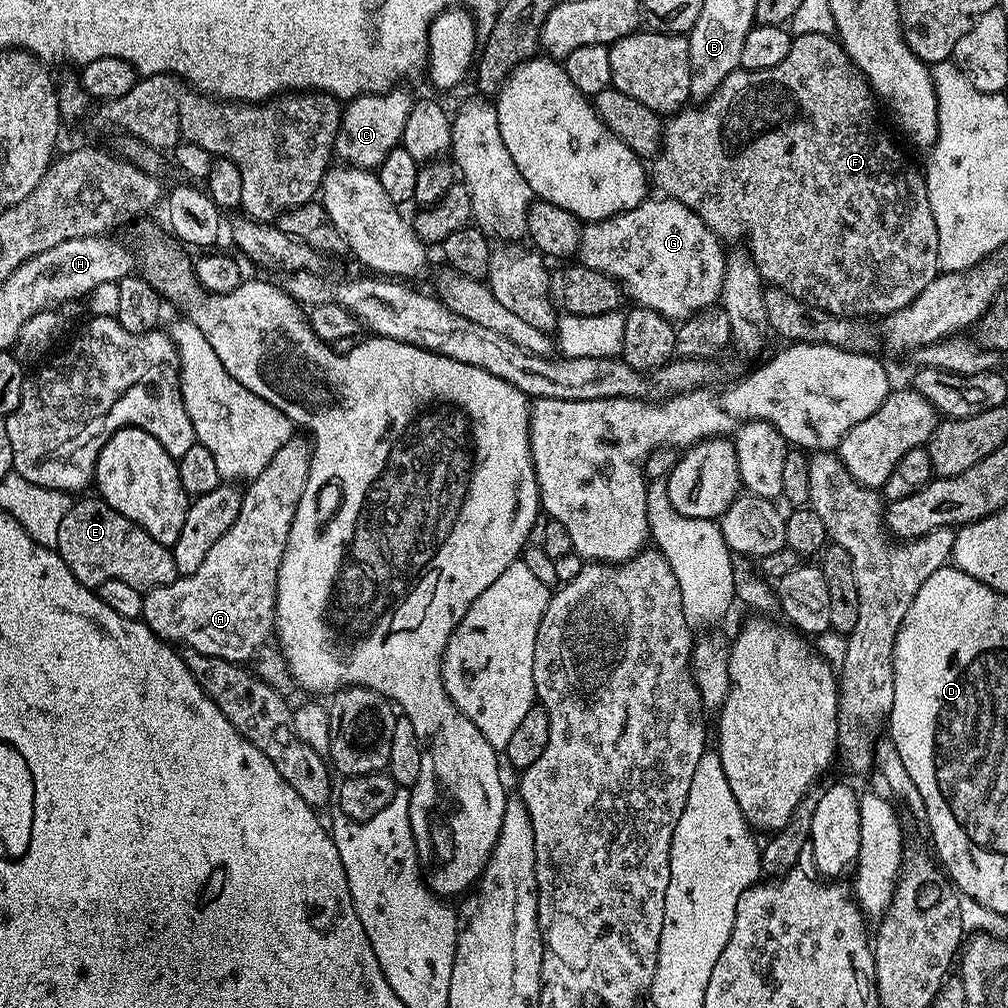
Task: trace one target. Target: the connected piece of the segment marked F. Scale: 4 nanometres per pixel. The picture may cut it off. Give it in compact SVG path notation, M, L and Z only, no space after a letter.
M802 34L796 36L790 46L790 54L786 54L786 58L782 58L782 62L778 62L778 66L770 66L766 70L758 70L750 72L747 70L737 70L731 72L729 76L722 82L722 86L718 86L718 90L714 90L714 94L710 99L703 101L699 106L688 106L683 110L675 113L671 117L672 120L663 125L662 135L660 137L660 150L650 160L650 180L653 185L657 184L661 188L665 197L682 202L682 206L686 206L690 210L694 210L694 214L698 214L698 218L702 218L702 222L720 238L721 241L736 240L739 236L745 236L748 239L746 251L752 255L752 261L758 266L760 271L760 279L767 282L773 288L779 288L781 292L787 294L791 299L801 300L815 308L826 310L835 316L850 316L853 318L883 318L890 315L894 311L902 310L903 307L909 307L918 294L933 282L938 271L941 269L938 262L938 226L934 226L934 214L930 210L930 198L928 197L928 187L924 185L924 177L918 171L915 172L910 165L904 161L902 153L896 149L896 144L890 137L884 133L884 128L880 125L880 116L876 113L876 104L878 105L878 97L872 91L872 87L868 84L868 79L858 70L856 63L846 54L846 50L841 46L839 39L832 36L823 36L822 34Z

